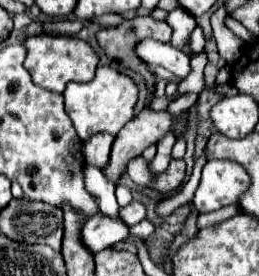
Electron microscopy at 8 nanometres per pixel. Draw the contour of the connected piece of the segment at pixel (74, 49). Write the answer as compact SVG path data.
M35 35L23 41L23 45L27 47L27 59L25 59L25 69L31 73L35 85L55 91L55 93L63 93L65 85L69 81L79 81L79 83L87 83L95 77L95 69L99 65L99 55L95 53L95 49L77 37L69 37L69 35Z

